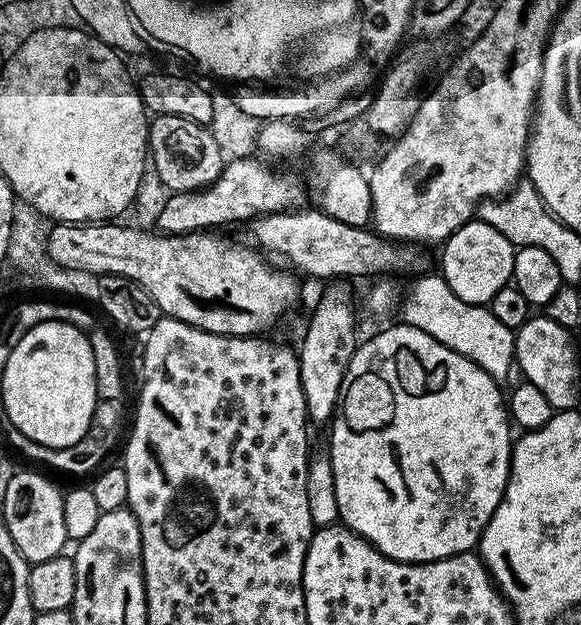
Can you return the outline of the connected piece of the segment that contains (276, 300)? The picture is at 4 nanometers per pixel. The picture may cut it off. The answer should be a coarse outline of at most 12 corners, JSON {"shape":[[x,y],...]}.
{"shape":[[49,230],[59,266],[139,283],[166,318],[255,337],[290,270],[214,230]]}

